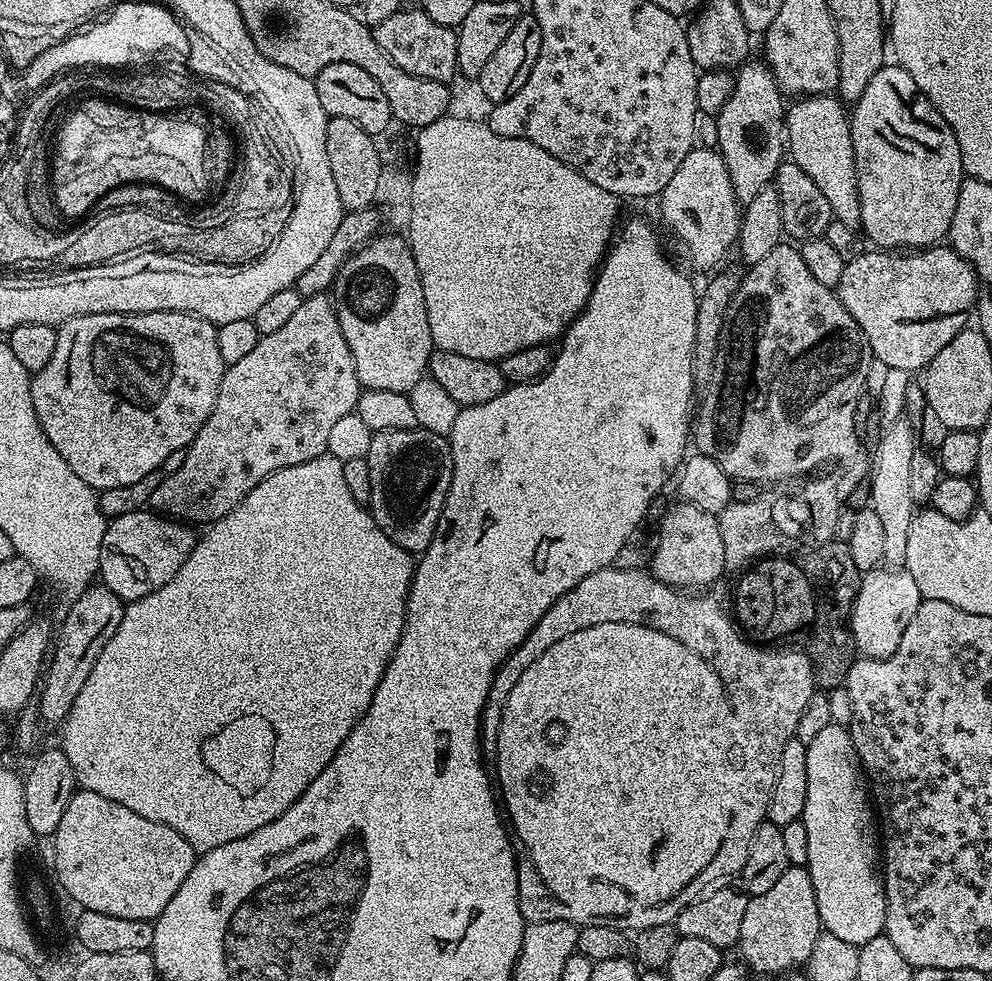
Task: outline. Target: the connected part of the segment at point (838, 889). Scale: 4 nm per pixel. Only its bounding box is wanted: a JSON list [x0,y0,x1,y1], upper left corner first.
[803,722,888,946]

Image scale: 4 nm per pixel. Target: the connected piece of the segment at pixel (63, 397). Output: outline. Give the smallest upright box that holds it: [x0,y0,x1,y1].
[30,312,225,490]

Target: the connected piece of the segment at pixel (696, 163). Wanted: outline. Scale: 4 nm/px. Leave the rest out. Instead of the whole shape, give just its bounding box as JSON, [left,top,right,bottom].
[658,146,742,270]

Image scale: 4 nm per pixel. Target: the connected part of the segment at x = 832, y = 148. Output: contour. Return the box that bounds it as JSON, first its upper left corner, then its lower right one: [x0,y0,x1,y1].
[786,95,862,228]

